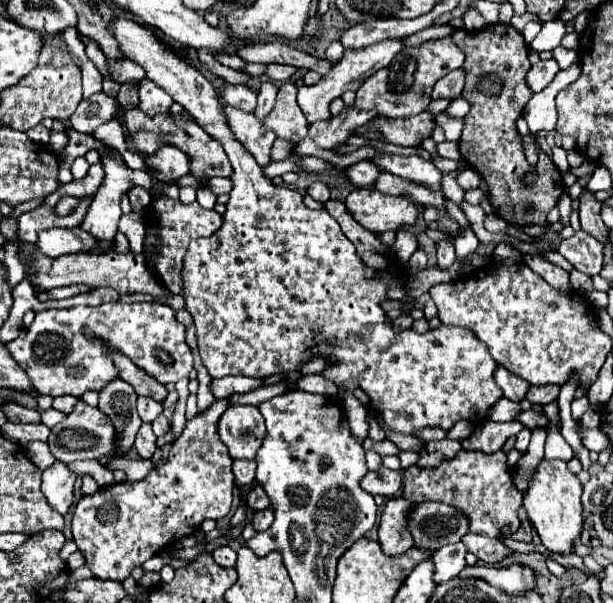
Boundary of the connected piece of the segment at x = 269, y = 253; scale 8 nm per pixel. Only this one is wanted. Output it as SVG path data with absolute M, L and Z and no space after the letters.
M119 16L113 22L113 34L121 52L141 64L149 80L165 88L211 138L221 142L233 166L233 190L229 194L227 212L223 214L223 226L209 238L193 240L183 258L183 298L187 312L195 320L199 356L211 378L223 378L229 374L249 378L287 374L287 382L297 382L297 378L301 378L297 372L301 364L315 356L325 356L329 366L323 376L333 380L339 390L351 392L363 406L375 408L385 418L385 424L397 432L413 434L427 426L451 430L459 420L471 424L479 420L481 424L487 422L491 406L503 396L493 378L497 362L491 358L487 346L481 344L471 330L445 324L427 330L425 334L417 334L411 328L395 334L391 320L385 318L379 304L387 300L385 294L389 284L399 276L405 276L403 264L393 262L385 270L369 270L361 258L357 258L355 246L345 238L341 226L329 216L329 212L323 208L309 210L297 190L277 188L229 130L221 94L197 68L185 64L167 50L149 28Z

